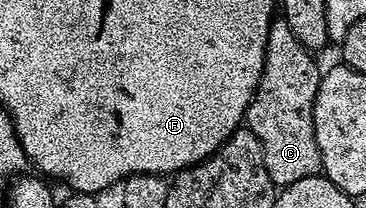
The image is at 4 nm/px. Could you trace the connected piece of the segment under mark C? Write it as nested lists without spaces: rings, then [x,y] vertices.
[[[283,18],[273,19],[270,34],[266,38],[266,54],[262,78],[258,82],[256,92],[248,107],[246,127],[262,142],[262,150],[266,158],[266,170],[272,183],[277,186],[287,186],[302,178],[310,178],[321,171],[320,151],[314,134],[314,102],[320,85],[321,69],[316,69],[313,53],[298,38],[294,38],[294,30]]]

